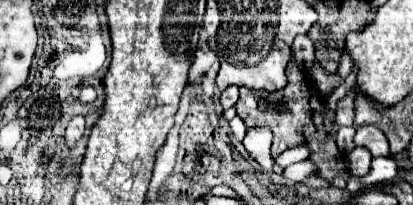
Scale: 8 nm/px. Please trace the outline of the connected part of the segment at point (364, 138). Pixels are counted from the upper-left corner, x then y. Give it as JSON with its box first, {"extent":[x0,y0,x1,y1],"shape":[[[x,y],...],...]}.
{"extent":[355,125,391,157],"shape":[[[363,125],[363,127],[357,127],[357,133],[355,133],[355,145],[357,147],[367,147],[371,151],[373,157],[379,157],[379,155],[391,155],[389,153],[389,143],[387,143],[387,137],[383,135],[383,131],[375,125]]]}

